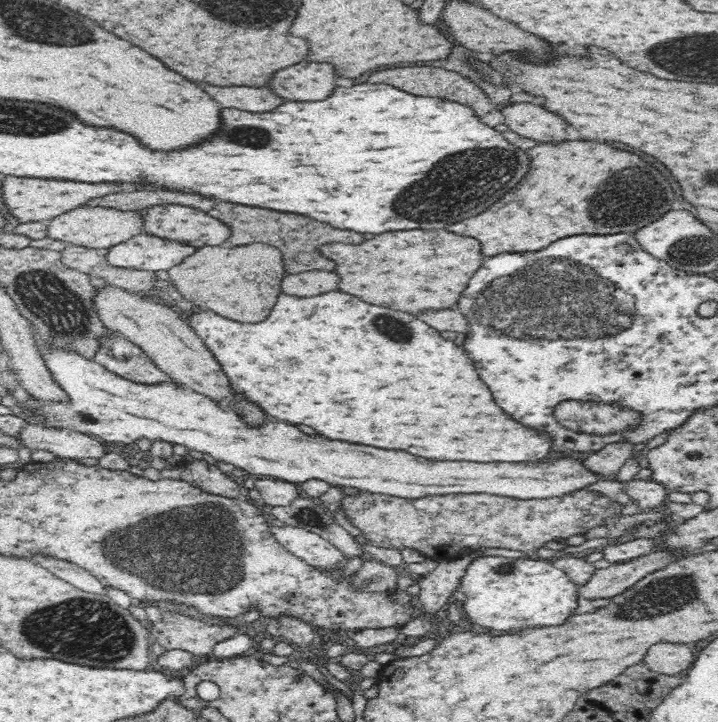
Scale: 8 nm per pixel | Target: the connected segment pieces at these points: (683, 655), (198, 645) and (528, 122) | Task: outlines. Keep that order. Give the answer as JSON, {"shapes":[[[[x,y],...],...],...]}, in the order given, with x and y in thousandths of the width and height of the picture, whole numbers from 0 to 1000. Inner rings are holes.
{"shapes":[[[[919,889],[911,892],[897,909],[897,922],[916,934],[954,934],[967,917],[967,909],[955,892]]],[[[230,848],[227,857],[213,863],[210,877],[230,900],[253,899],[269,907],[297,903],[297,895],[326,881],[323,866],[295,866],[253,849]]],[[[709,143],[701,159],[713,183],[755,199],[780,199],[791,194],[791,172],[760,152],[738,143]]]]}

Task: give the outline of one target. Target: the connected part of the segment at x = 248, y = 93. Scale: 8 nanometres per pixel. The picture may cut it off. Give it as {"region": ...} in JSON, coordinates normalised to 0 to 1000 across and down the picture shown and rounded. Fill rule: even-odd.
{"region":[[[279,114],[281,125],[295,133],[298,141],[309,147],[326,147],[334,152],[348,152],[348,155],[365,155],[365,152],[379,152],[387,147],[387,136],[376,130],[370,122],[351,122],[351,119],[295,119],[287,114]]]}

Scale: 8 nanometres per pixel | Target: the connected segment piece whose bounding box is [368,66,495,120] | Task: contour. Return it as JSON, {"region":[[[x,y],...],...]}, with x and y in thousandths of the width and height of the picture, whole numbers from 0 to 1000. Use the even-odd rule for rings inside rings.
{"region":[[[588,91],[588,94],[549,94],[549,97],[535,97],[535,100],[518,102],[513,108],[513,114],[515,116],[543,116],[543,119],[560,125],[560,127],[574,130],[574,133],[621,136],[627,141],[638,141],[638,144],[655,147],[655,152],[666,161],[666,166],[689,152],[685,140],[677,134],[677,129],[666,118],[660,118],[657,112],[652,112],[652,109],[641,107],[632,100],[621,100],[621,97],[613,97],[613,94],[596,94],[596,91]]]}

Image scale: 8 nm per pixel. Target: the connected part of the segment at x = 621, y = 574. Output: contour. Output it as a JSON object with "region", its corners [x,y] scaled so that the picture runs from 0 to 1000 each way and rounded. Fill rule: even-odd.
{"region":[[[905,765],[880,777],[852,781],[848,787],[830,789],[822,803],[804,817],[804,828],[813,831],[854,830],[875,820],[903,794],[925,787],[933,777],[923,767]]]}

